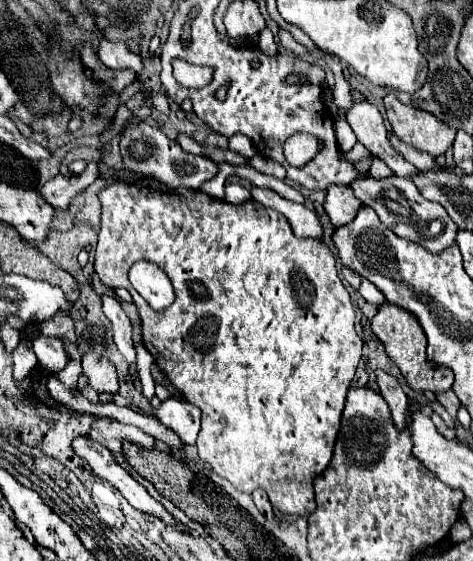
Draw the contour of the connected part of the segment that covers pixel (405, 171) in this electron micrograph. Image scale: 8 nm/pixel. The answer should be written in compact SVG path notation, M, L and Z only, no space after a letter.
M355 103L347 113L345 113L351 129L357 135L357 141L363 143L369 153L373 153L375 157L383 159L391 171L397 177L403 179L411 179L411 175L415 175L415 167L411 163L407 163L389 143L387 137L387 129L385 129L385 121L379 113L379 109L373 103Z

